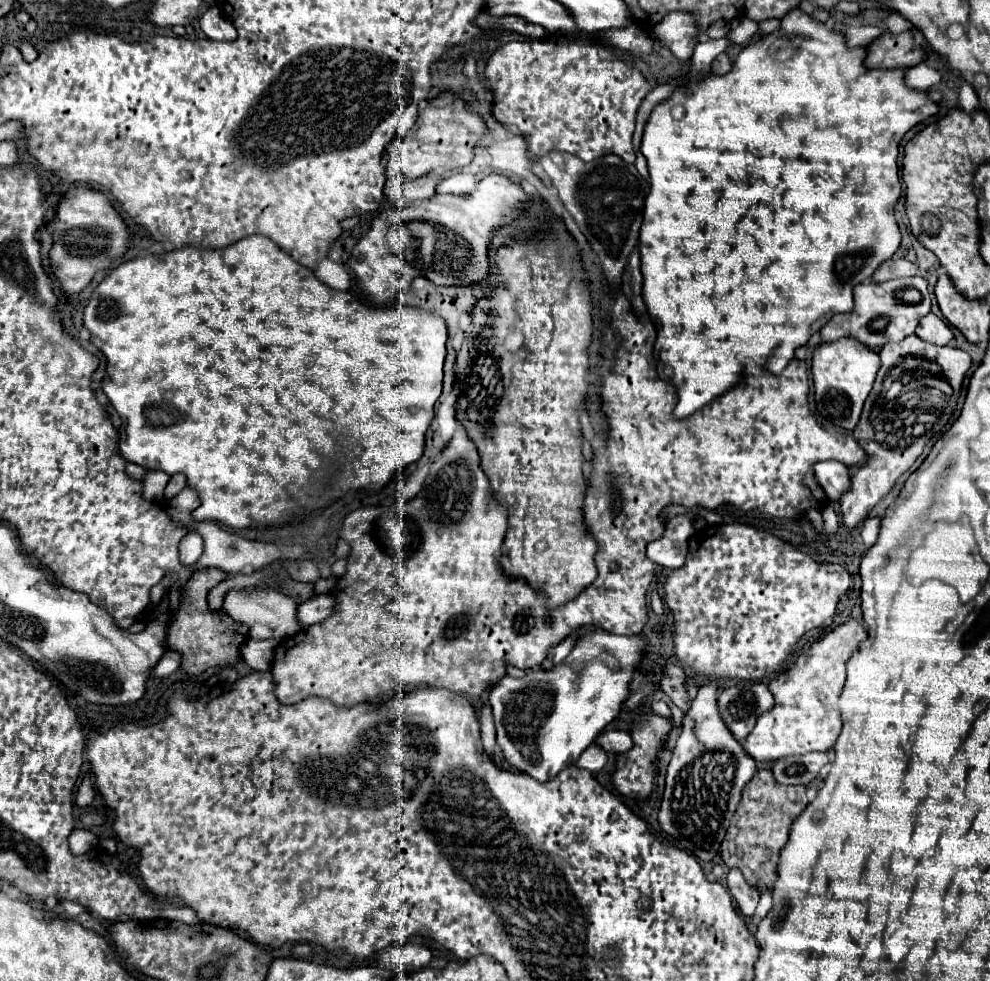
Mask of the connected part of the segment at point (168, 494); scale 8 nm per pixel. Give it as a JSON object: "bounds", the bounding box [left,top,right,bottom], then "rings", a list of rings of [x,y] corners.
{"bounds":[165,475,185,501],"rings":[[[171,475],[171,479],[169,479],[169,483],[167,483],[167,487],[165,487],[165,499],[169,501],[169,499],[173,499],[175,495],[179,495],[181,491],[183,491],[183,487],[185,487],[185,475]]]}

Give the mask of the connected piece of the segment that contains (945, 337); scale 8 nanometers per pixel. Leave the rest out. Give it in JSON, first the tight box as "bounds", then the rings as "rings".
{"bounds":[915,313,953,345],"rings":[[[933,313],[925,315],[925,317],[919,321],[919,327],[917,327],[915,333],[917,333],[921,339],[925,339],[925,341],[929,341],[929,343],[935,343],[935,345],[947,345],[947,343],[951,343],[951,339],[953,339],[951,327],[949,327],[943,319],[939,319],[937,315],[933,315]]]}

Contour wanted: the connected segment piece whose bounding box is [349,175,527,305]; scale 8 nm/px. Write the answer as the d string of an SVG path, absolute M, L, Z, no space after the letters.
M485 177L483 183L477 185L477 189L469 197L461 195L433 195L429 199L413 201L411 205L405 205L401 209L387 209L375 217L369 233L353 247L349 257L349 267L355 273L357 285L361 293L365 291L367 299L375 305L387 305L393 297L391 293L397 291L409 291L411 287L411 271L425 273L425 277L437 285L471 285L477 281L483 281L483 277L489 271L487 263L487 243L491 233L513 221L519 211L525 207L527 193L519 187L507 181L505 177Z

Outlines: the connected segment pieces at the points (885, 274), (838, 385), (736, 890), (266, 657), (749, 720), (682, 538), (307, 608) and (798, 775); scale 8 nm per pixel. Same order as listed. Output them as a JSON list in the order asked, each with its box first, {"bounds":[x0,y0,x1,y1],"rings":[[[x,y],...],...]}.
[{"bounds":[871,257,919,283],"rings":[[[891,257],[877,267],[877,271],[871,275],[871,281],[881,283],[881,281],[897,279],[897,277],[913,277],[913,275],[917,275],[917,271],[919,269],[915,263],[901,259],[901,257]]]},{"bounds":[811,339,879,431],"rings":[[[845,339],[829,345],[819,345],[813,353],[813,363],[811,363],[817,411],[839,427],[845,427],[849,431],[855,429],[859,415],[863,411],[863,403],[875,381],[877,365],[879,365],[877,353],[861,345],[859,341]]]},{"bounds":[727,869,759,917],"rings":[[[735,869],[729,871],[727,875],[727,885],[729,885],[729,891],[733,895],[733,899],[737,901],[737,907],[743,915],[751,917],[755,913],[755,907],[757,907],[757,901],[759,901],[759,893],[757,889],[753,889],[743,877],[741,873],[737,873]]]},{"bounds":[240,639,277,671],"rings":[[[249,639],[240,651],[243,655],[248,655],[248,665],[251,669],[267,671],[267,669],[271,669],[275,647],[277,647],[275,639],[263,639],[263,641]]]},{"bounds":[717,683,773,743],"rings":[[[737,683],[723,689],[717,699],[719,715],[739,743],[753,731],[759,715],[773,705],[773,695],[763,683]]]},{"bounds":[647,515,693,569],"rings":[[[685,515],[673,517],[667,521],[665,533],[647,545],[647,557],[665,569],[681,567],[687,555],[687,541],[693,531],[693,523]]]},{"bounds":[297,595,333,627],"rings":[[[331,595],[311,597],[297,607],[297,621],[301,623],[301,627],[309,627],[309,625],[319,623],[325,617],[329,617],[331,609],[333,609],[333,597]]]},{"bounds":[773,753,829,785],"rings":[[[823,753],[783,757],[773,765],[773,773],[783,785],[809,785],[819,775],[825,763],[829,763],[829,759]]]}]

